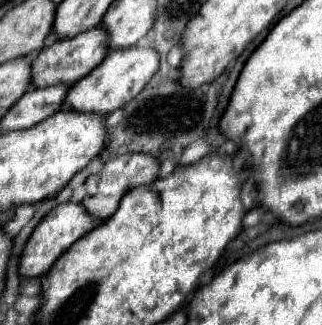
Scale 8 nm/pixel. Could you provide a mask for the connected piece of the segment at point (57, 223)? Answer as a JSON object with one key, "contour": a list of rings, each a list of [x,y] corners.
{"contour":[[[67,202],[67,204],[59,204],[55,206],[39,224],[37,228],[33,230],[33,234],[29,236],[27,244],[25,244],[25,250],[21,254],[21,262],[19,262],[19,274],[23,278],[37,278],[37,276],[43,276],[51,266],[53,262],[73,244],[77,242],[81,236],[85,236],[89,230],[93,230],[97,224],[101,224],[99,220],[91,218],[85,208],[77,202]]]}

